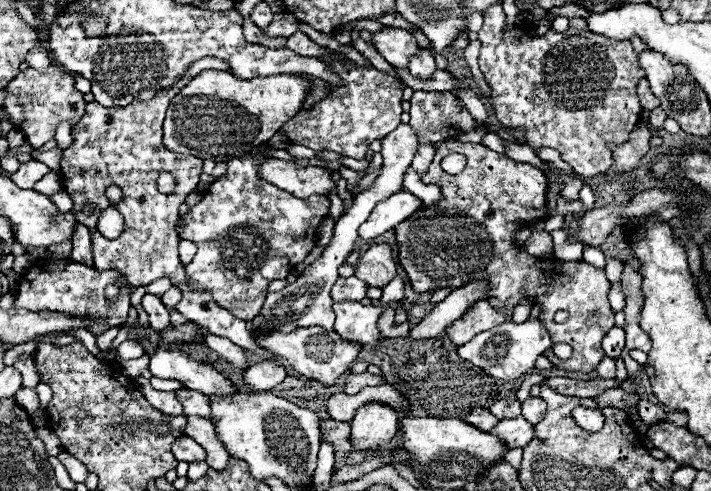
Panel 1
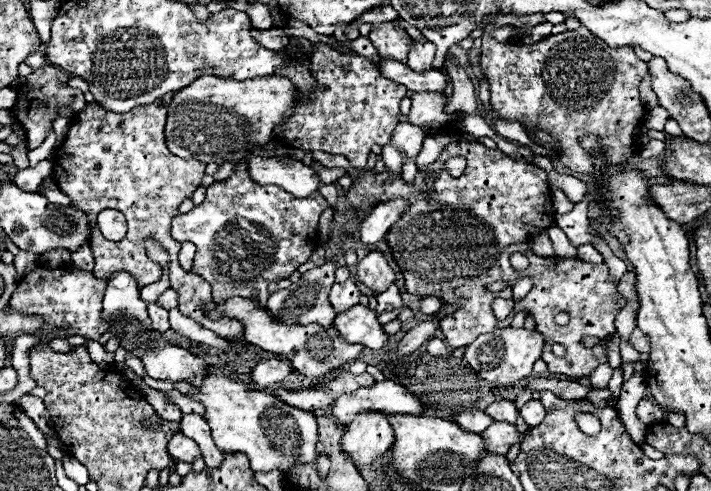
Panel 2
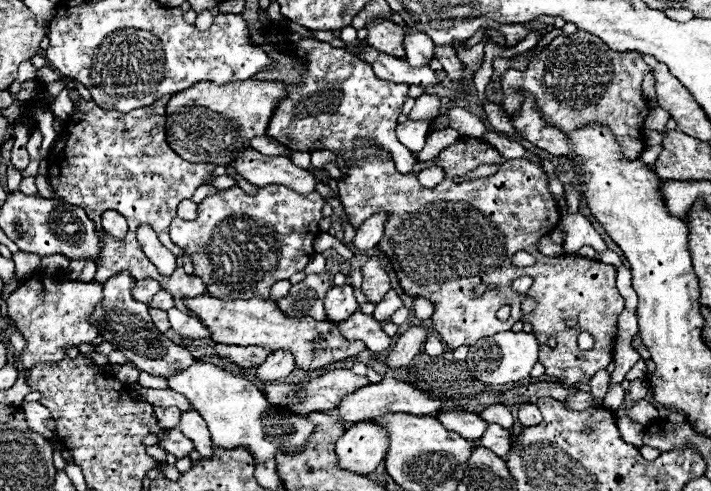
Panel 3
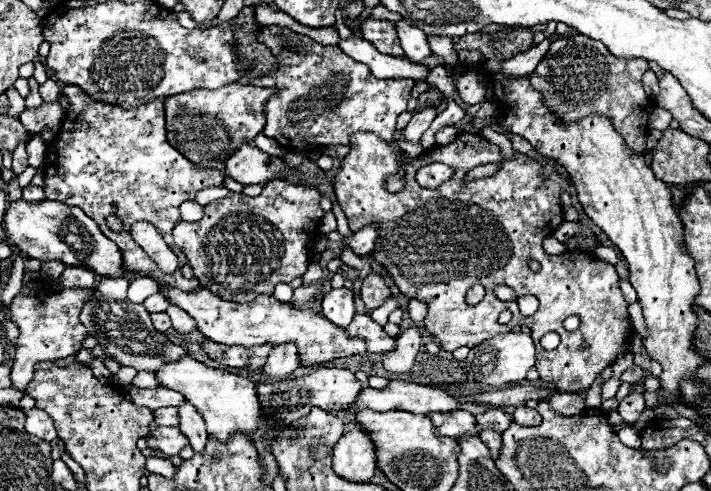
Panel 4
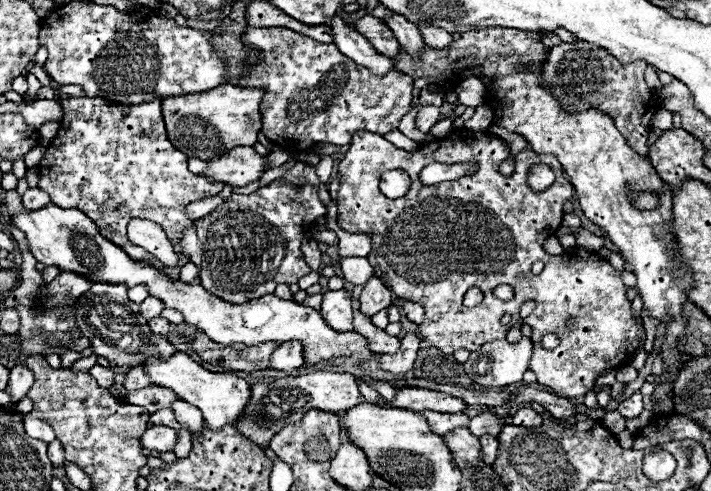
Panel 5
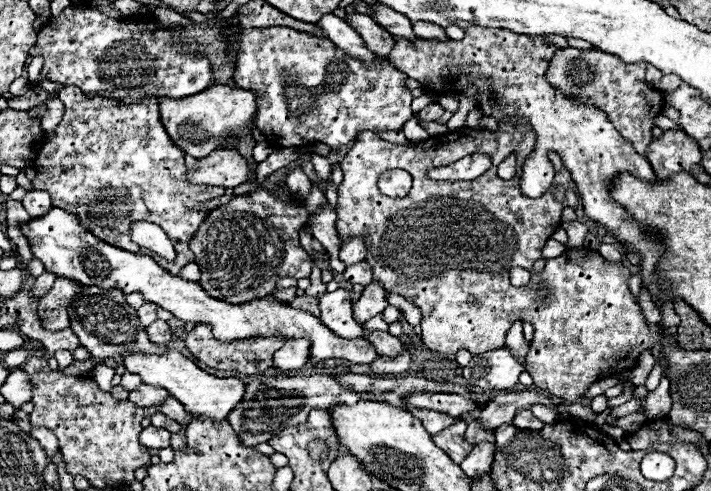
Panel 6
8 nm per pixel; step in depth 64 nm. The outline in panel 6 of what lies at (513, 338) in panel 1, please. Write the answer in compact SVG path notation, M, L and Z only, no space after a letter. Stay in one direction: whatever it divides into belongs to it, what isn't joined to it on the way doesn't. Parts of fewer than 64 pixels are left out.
M498 348L472 356L468 366L464 366L462 376L472 386L484 390L512 390L518 384L522 370L524 366L512 358L508 348Z

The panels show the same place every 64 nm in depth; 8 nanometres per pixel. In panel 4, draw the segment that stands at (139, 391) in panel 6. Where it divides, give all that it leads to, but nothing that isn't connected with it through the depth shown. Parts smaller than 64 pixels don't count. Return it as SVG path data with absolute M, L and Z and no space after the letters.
M128 388L128 400L136 406L146 406L150 410L158 410L164 406L176 406L184 402L184 396L180 392L170 388Z

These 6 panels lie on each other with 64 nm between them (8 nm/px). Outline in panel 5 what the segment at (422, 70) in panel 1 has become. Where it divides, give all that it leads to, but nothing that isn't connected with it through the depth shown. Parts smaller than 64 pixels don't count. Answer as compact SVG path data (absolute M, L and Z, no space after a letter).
M392 14L390 18L384 20L388 24L388 28L394 32L394 36L398 38L398 42L402 44L402 48L410 54L420 54L424 48L424 40L418 32L418 26L408 22L404 16L400 14Z

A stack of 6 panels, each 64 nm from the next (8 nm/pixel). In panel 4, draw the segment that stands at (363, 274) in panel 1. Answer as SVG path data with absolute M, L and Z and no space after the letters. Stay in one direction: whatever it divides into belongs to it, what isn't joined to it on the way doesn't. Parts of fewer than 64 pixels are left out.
M372 272L372 274L366 276L366 280L362 282L362 292L360 292L360 296L362 296L362 302L364 302L364 306L366 306L366 312L370 314L370 312L374 312L376 308L380 308L380 306L392 296L392 292L390 292L388 284L384 282L384 278L382 278L380 274Z

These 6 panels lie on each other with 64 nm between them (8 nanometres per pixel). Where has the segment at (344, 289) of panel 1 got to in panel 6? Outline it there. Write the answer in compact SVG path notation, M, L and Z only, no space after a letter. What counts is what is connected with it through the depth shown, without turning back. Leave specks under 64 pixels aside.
M338 288L334 292L326 292L320 298L320 320L340 338L360 338L362 326L352 318L352 302L350 292L344 288Z

